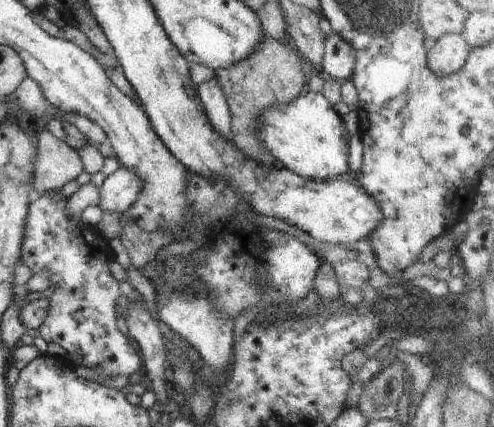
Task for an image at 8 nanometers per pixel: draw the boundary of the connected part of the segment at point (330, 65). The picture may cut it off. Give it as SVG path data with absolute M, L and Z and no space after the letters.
M334 32L326 36L324 44L322 73L339 82L348 81L353 75L356 62L354 47Z

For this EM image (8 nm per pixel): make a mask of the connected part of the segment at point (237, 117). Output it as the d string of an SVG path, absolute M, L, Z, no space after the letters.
M264 32L261 45L255 46L249 57L243 58L225 69L216 69L215 77L224 91L231 112L232 142L248 157L264 168L284 169L267 152L257 137L259 114L276 103L287 103L299 96L307 82L302 71L303 60L296 48L285 45Z

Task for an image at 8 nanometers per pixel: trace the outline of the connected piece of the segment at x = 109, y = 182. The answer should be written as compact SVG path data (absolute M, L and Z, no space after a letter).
M124 167L109 174L99 188L99 207L102 212L119 212L122 214L132 206L138 198L141 189L141 181L135 178Z

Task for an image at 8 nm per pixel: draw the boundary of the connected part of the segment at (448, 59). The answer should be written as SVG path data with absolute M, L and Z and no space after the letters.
M443 34L434 46L427 50L430 70L439 77L458 72L469 58L471 46L462 34Z

